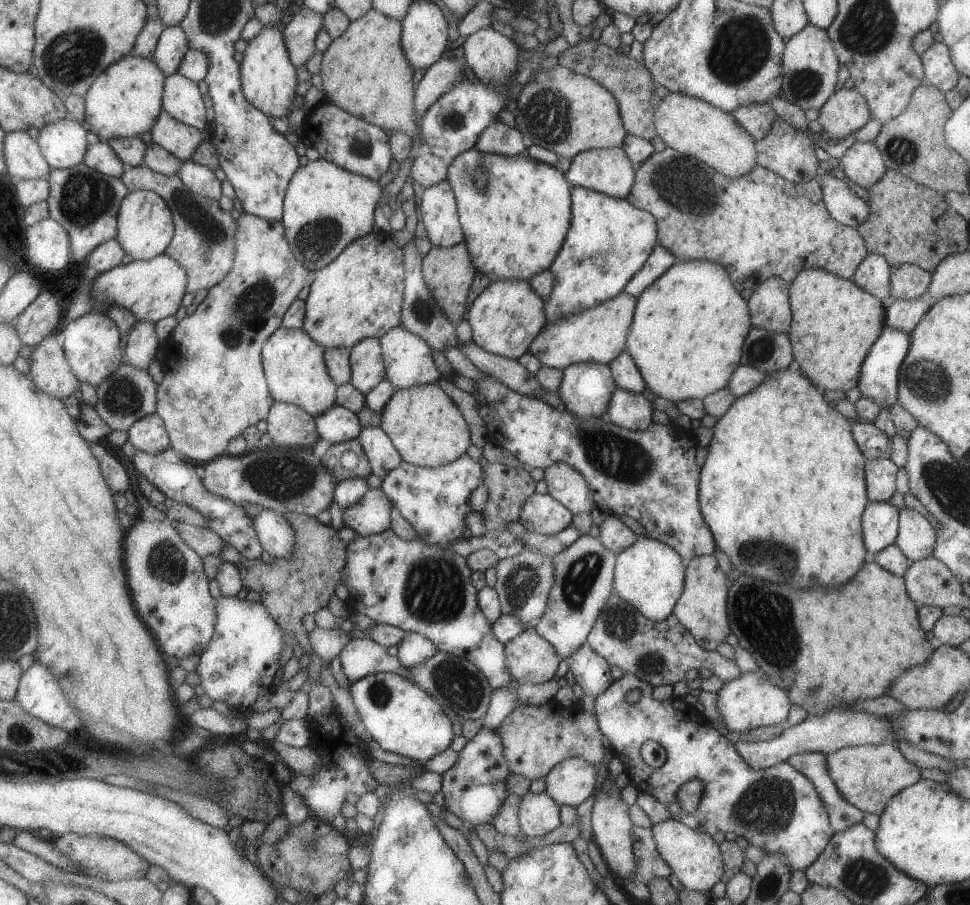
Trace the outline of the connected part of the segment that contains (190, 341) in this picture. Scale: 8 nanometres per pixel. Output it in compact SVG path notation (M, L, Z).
M241 213L236 220L236 231L234 234L234 261L231 268L227 271L225 278L212 286L205 298L197 304L195 311L191 316L183 317L177 326L171 331L169 339L171 344L167 344L167 365L175 370L163 370L163 378L156 385L156 413L161 417L163 426L168 434L170 447L177 452L183 459L195 465L203 466L206 462L213 460L215 457L223 454L227 443L233 438L242 434L243 430L249 425L255 425L259 420L266 420L272 402L271 395L268 391L266 378L262 369L260 350L262 344L269 338L272 332L280 327L283 313L287 307L295 300L297 293L303 286L310 281L312 272L309 272L298 260L295 260L291 252L289 243L285 238L282 222L269 221L267 219L256 217L247 213Z

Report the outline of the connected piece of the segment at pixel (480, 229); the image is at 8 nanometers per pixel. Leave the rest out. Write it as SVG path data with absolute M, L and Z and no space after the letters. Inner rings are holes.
M469 149L458 154L448 164L446 179L451 185L471 262L477 272L490 281L524 280L547 270L557 256L570 225L570 187L556 167L536 161L526 153L503 156Z

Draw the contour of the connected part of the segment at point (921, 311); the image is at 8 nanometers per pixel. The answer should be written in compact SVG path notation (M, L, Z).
M921 297L915 300L896 299L885 309L884 324L909 334L917 326L919 319L927 312L928 308Z

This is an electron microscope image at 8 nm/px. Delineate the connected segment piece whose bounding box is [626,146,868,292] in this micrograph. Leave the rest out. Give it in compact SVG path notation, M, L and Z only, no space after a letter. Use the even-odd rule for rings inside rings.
M666 146L635 167L634 183L626 199L655 218L657 244L666 248L677 261L719 263L738 292L745 288L754 291L769 277L782 278L789 285L803 269L821 269L842 279L851 279L859 262L868 255L856 228L839 224L827 212L817 176L807 182L792 183L755 165L742 177L731 178Z

